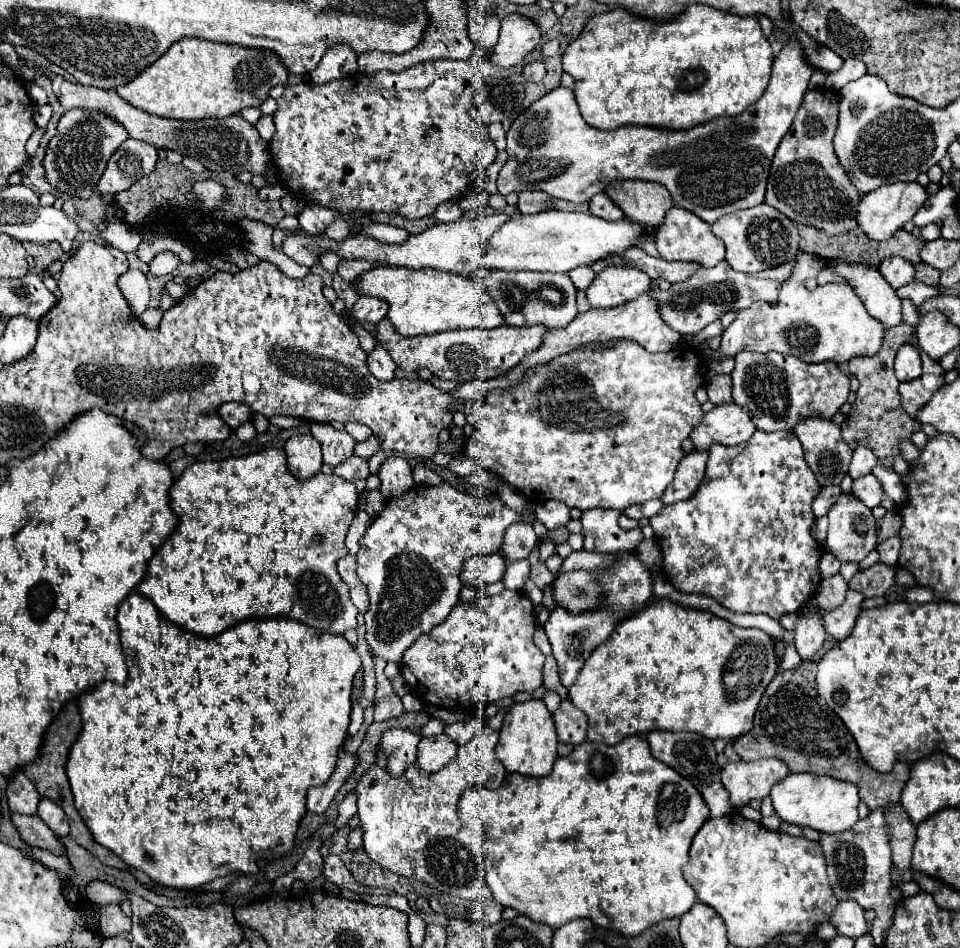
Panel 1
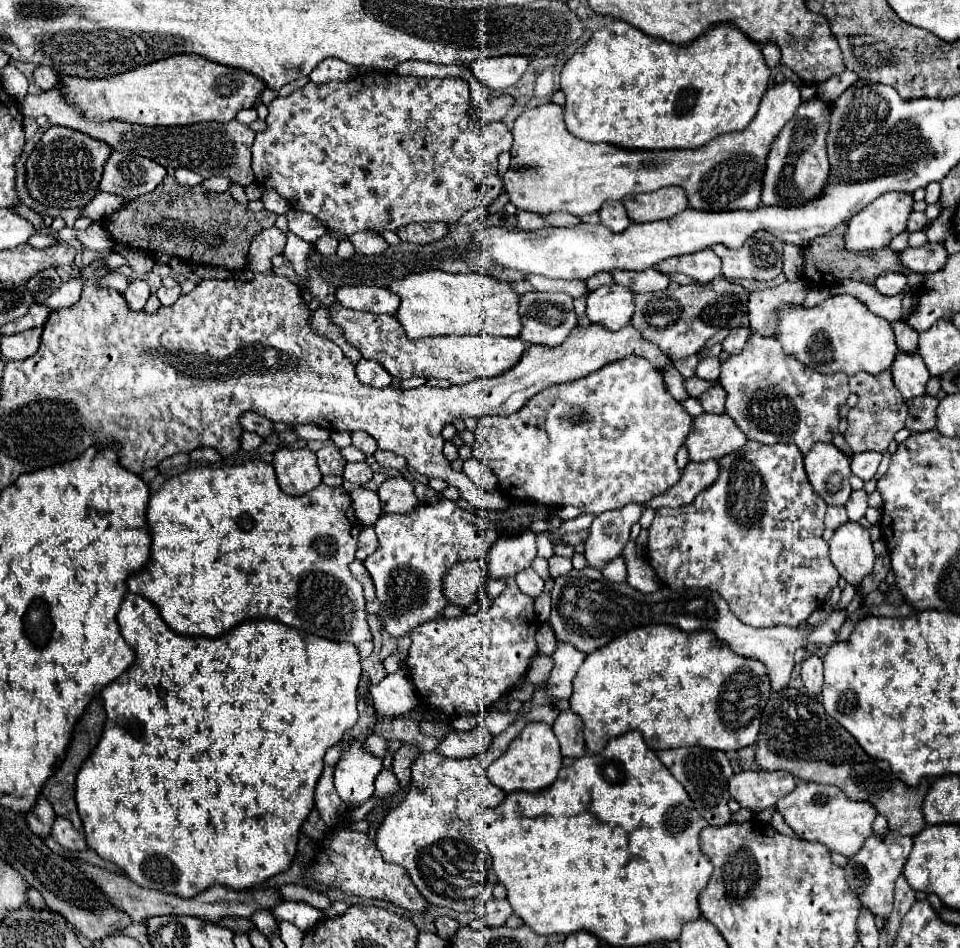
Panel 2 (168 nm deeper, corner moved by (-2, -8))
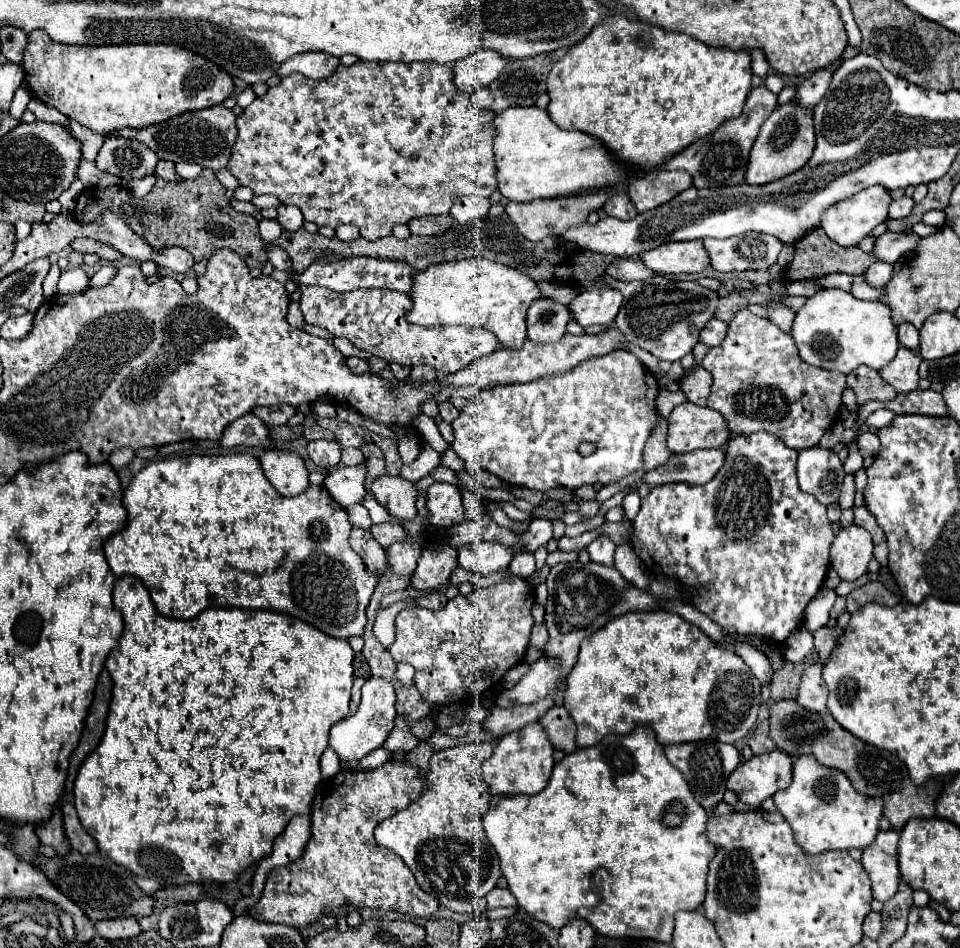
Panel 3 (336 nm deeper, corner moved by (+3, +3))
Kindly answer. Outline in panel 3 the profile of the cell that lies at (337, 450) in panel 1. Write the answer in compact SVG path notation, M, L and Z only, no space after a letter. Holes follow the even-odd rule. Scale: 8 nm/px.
M311 440L307 444L307 454L317 468L333 470L339 464L341 448L335 440Z

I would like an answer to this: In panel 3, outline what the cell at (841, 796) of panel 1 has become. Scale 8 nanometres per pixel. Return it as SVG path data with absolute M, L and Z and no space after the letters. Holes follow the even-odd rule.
M799 756L793 762L793 782L775 796L777 810L793 828L793 838L807 854L821 854L827 850L865 848L881 830L883 800L859 794L849 778L839 770L821 766L813 756Z

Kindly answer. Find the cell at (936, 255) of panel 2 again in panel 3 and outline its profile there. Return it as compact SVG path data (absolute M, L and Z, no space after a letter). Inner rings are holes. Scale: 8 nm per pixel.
M885 232L875 240L873 256L877 260L895 264L907 250L915 250L919 244L919 236L913 232Z

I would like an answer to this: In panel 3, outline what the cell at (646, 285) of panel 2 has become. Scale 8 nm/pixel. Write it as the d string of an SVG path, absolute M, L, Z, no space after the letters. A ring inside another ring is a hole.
M615 258L607 270L605 270L611 278L621 280L621 282L633 282L633 280L647 280L653 276L653 272L649 268L645 268L645 264L637 258Z

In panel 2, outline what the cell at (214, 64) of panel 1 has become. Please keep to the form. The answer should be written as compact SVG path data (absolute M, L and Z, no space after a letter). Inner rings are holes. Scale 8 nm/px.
M174 55L138 69L130 69L118 77L104 77L104 79L78 79L78 77L64 77L60 75L60 81L64 83L64 93L68 101L78 107L88 119L94 121L106 121L106 119L120 119L120 121L132 121L138 125L148 127L168 127L168 125L194 125L202 121L220 121L230 123L238 111L252 109L266 85L258 81L252 73L246 73L244 69L230 69L228 65L218 65L214 61L206 61L206 57L198 55Z

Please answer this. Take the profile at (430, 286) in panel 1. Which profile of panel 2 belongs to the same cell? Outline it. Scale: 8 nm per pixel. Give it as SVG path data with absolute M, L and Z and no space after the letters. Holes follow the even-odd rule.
M408 273L392 281L388 289L400 297L396 317L410 341L438 335L502 335L518 337L522 325L518 317L518 295L504 283L482 273Z

